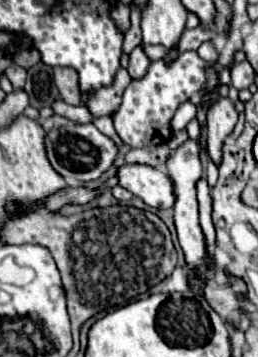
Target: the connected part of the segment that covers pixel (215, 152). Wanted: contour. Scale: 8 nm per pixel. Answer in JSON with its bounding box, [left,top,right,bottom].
[207,97,237,167]

